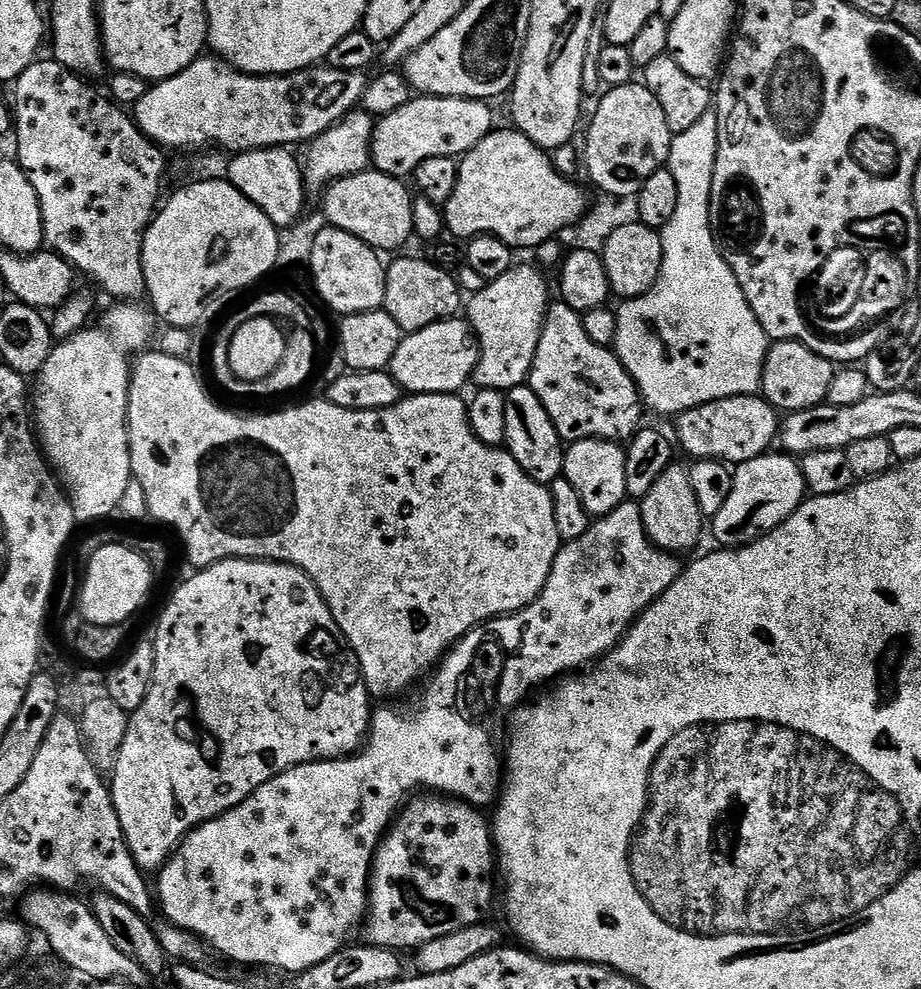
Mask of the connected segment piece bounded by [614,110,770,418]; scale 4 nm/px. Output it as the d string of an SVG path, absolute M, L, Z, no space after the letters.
M710 110L690 126L690 130L677 132L672 138L672 149L668 155L666 165L668 171L674 174L674 182L678 182L678 210L674 210L674 218L662 230L662 239L664 242L664 258L662 260L662 270L655 286L649 292L642 294L633 300L626 300L615 309L616 321L618 322L618 334L614 351L616 357L626 366L626 370L634 378L637 390L640 391L641 401L648 404L660 416L669 416L675 418L681 412L691 408L701 408L706 402L714 402L722 398L731 396L754 396L761 391L764 383L764 363L768 357L770 341L766 330L762 330L762 322L754 314L734 270L726 262L726 258L720 253L720 244L716 239L716 233L712 230L712 215L710 214L710 194L712 193L712 179L716 173L716 155L718 154L718 118L715 111Z

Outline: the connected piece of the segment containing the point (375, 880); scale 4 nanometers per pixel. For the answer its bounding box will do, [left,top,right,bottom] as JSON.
[362,794,498,950]

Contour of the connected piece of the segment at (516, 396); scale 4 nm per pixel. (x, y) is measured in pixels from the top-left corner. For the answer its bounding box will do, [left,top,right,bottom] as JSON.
[506,386,565,486]

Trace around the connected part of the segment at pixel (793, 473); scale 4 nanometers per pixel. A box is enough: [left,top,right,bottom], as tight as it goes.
[710,450,806,548]

